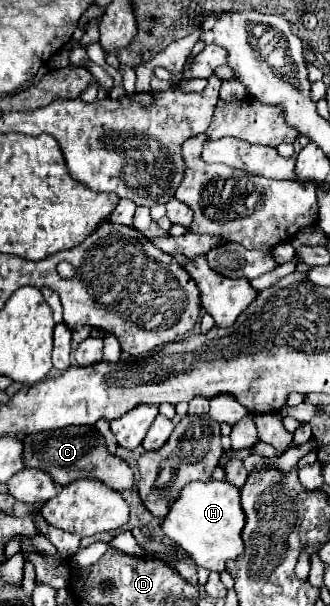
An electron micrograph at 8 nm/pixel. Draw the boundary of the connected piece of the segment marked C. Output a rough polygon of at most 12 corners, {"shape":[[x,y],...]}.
{"shape":[[95,428],[27,434],[27,468],[65,486],[97,478],[113,490],[133,484],[125,460]]}

